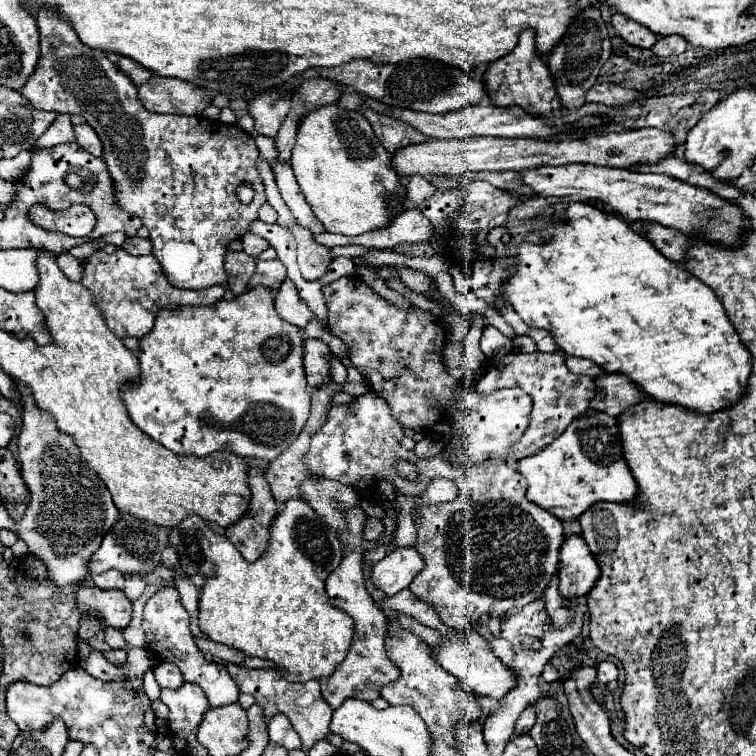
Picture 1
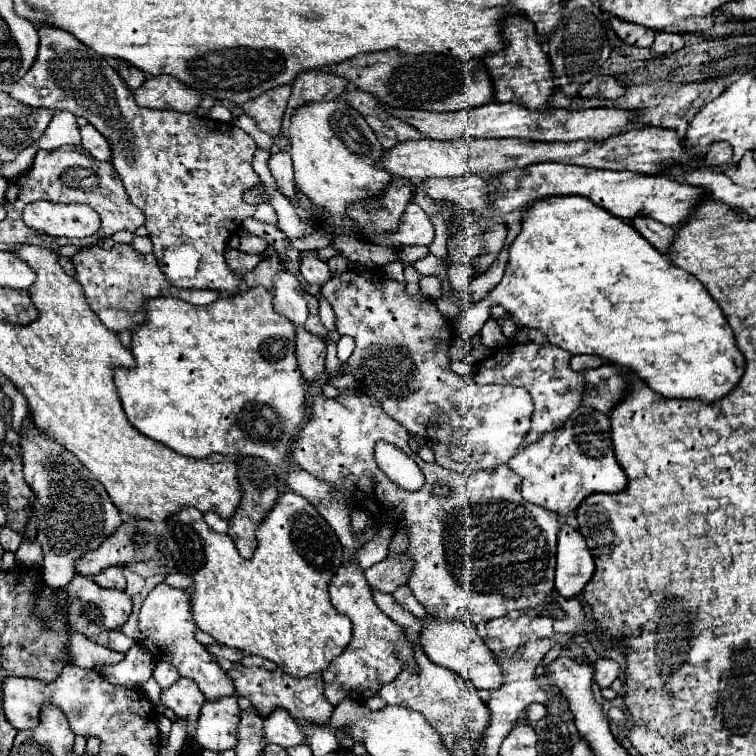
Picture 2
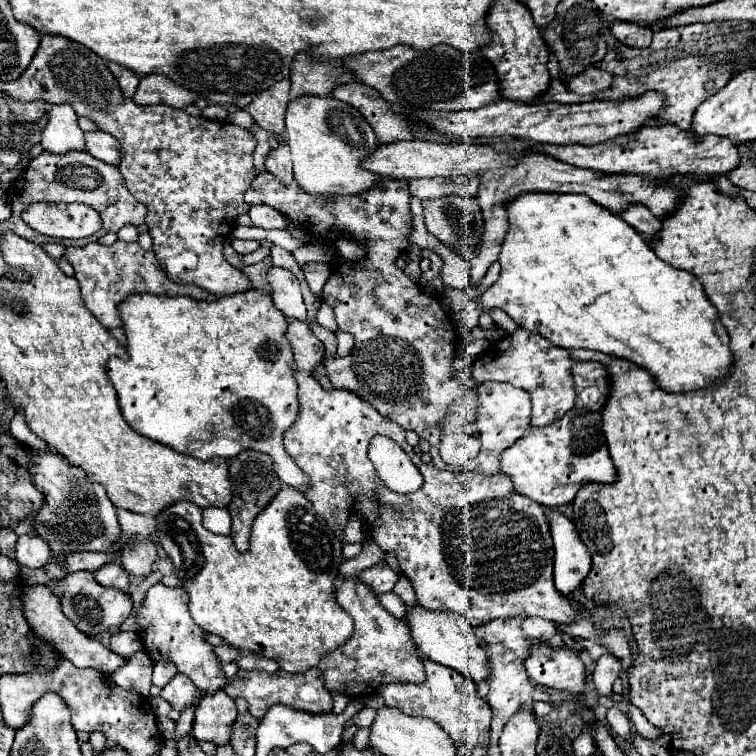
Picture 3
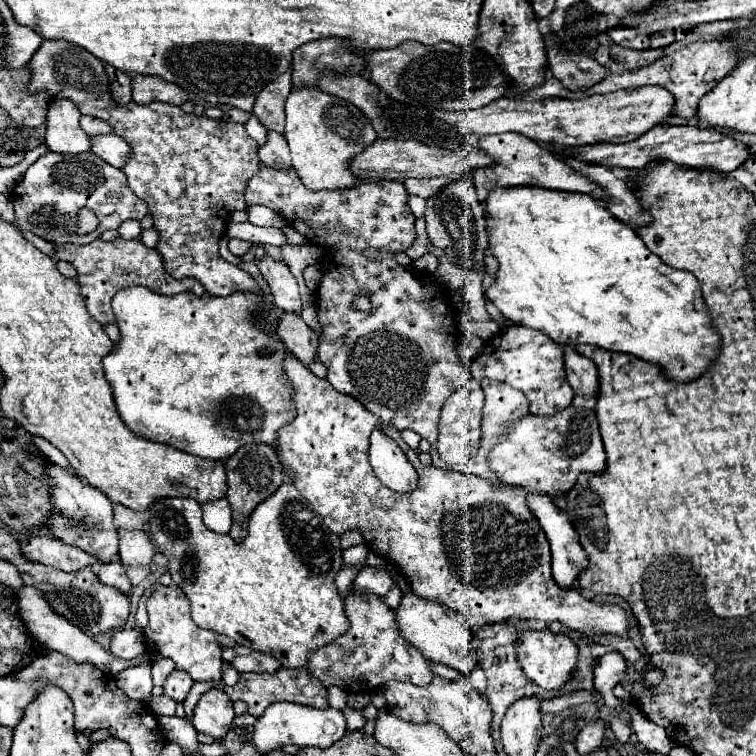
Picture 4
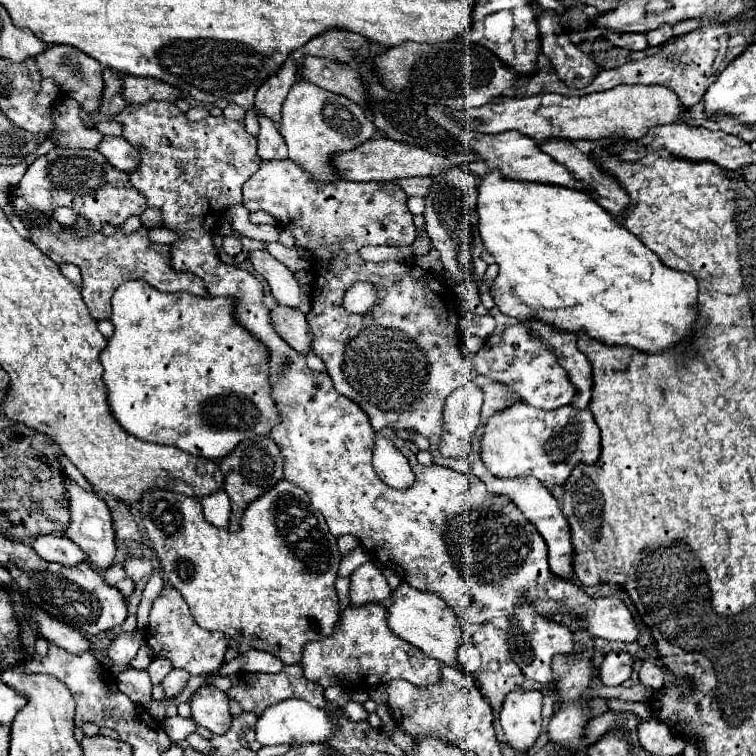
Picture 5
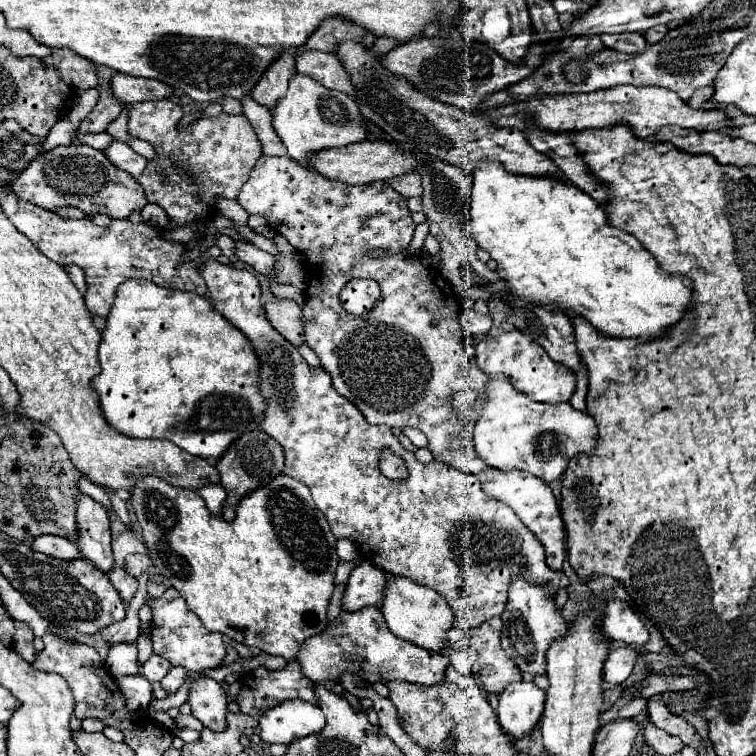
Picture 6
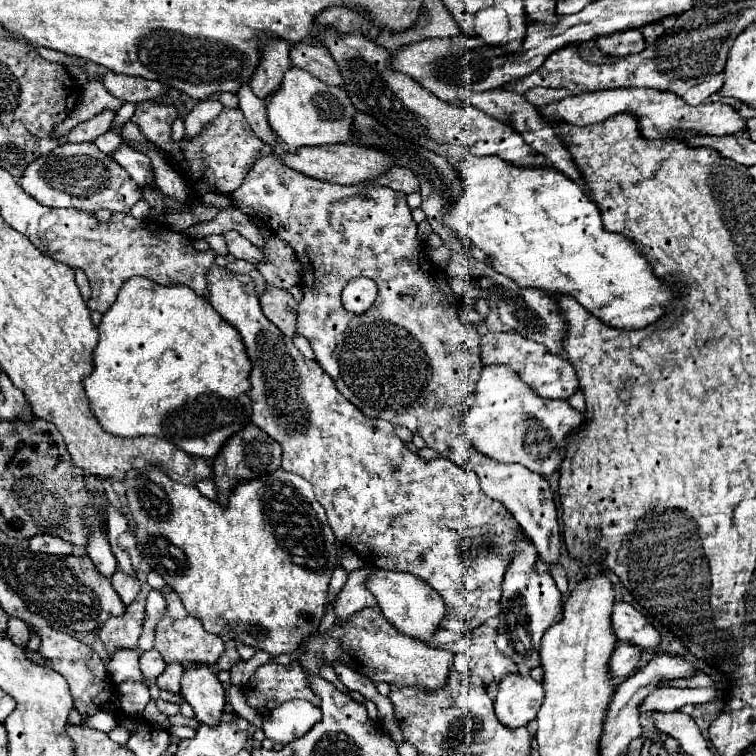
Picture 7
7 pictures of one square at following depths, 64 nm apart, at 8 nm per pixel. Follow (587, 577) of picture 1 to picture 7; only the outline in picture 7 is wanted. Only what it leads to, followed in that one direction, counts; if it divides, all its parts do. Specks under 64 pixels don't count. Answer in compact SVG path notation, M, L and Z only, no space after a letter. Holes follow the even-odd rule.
M274 154L258 158L246 174L242 186L232 194L232 202L244 214L250 218L256 216L270 220L264 224L294 248L304 272L304 298L298 304L298 334L310 342L318 364L330 374L338 392L358 406L364 416L382 418L394 426L406 426L408 430L418 432L426 440L428 448L436 450L442 458L472 470L480 478L484 494L502 502L512 512L516 522L540 552L540 558L546 564L556 564L562 542L554 494L548 480L544 476L536 476L520 464L498 464L496 460L486 460L486 456L476 452L466 436L460 416L466 412L468 405L470 408L474 404L466 396L470 394L472 398L476 394L476 382L482 372L480 334L460 320L460 300L452 294L444 272L430 266L426 250L416 240L416 222L412 220L404 198L406 196L402 196L402 192L394 192L376 180L348 188L310 178L288 168ZM356 276L372 278L378 284L378 298L364 314L352 314L340 304L342 288Z

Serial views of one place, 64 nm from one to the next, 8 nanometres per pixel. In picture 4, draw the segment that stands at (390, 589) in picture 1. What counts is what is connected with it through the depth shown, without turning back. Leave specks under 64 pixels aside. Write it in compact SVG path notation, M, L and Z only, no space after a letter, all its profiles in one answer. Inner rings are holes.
M372 566L362 568L354 580L354 592L374 592L376 596L384 596L392 586L392 574L388 570L378 570Z

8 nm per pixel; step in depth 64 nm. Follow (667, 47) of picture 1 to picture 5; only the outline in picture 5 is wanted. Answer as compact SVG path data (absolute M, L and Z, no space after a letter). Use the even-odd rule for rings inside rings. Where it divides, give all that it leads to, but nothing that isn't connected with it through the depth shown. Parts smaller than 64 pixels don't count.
M672 26L658 28L658 30L654 30L654 32L648 32L646 36L648 36L648 44L650 44L650 46L662 46L662 44L666 44L666 42L670 42L670 40L674 38Z

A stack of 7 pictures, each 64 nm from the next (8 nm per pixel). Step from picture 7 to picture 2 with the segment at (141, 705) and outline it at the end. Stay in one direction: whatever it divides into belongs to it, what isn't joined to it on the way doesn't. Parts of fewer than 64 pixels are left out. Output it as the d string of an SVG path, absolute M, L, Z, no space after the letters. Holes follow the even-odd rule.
M136 644L126 652L126 658L120 664L114 666L98 666L96 672L100 672L110 684L120 686L142 686L154 670L154 660L146 648Z

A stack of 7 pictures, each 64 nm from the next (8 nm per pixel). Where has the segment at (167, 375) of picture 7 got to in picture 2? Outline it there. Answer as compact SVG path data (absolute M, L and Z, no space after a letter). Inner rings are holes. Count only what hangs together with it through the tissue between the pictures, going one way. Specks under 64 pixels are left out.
M264 286L250 288L236 296L222 296L208 306L192 306L174 298L150 300L146 306L146 324L132 332L136 368L116 368L116 388L132 426L182 456L206 458L214 452L226 456L260 456L268 460L274 470L288 468L285 471L288 486L316 506L344 548L354 550L360 546L360 540L354 538L350 530L350 510L354 500L342 492L332 492L330 484L284 460L290 440L302 426L306 404L304 378L298 368L294 338L294 324L274 312L272 294Z

